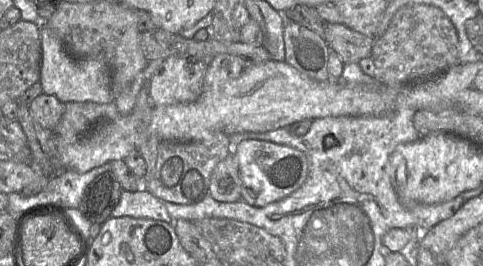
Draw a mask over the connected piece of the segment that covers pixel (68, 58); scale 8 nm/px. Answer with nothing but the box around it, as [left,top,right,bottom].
[39,25,115,104]

